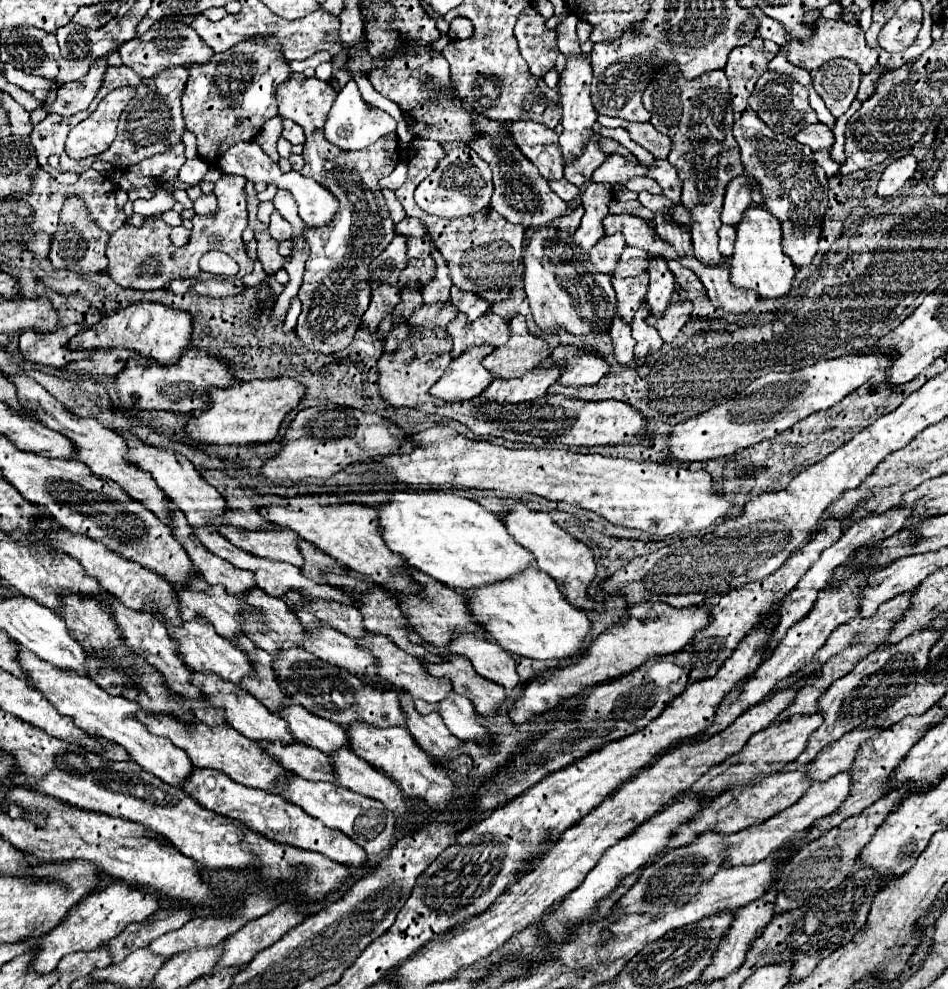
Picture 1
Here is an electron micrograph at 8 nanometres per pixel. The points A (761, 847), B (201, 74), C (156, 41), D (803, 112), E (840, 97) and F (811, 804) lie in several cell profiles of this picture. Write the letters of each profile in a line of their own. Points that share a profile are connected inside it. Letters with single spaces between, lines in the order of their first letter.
A F
B
C
D
E

